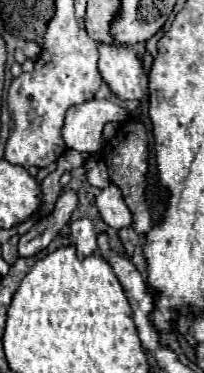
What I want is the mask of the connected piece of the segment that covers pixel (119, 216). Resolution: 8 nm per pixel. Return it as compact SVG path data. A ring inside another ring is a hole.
M110 184L108 188L104 188L98 194L96 206L108 226L112 226L116 230L120 230L124 226L132 226L132 214L128 210L128 206L124 204L122 192L116 184Z

